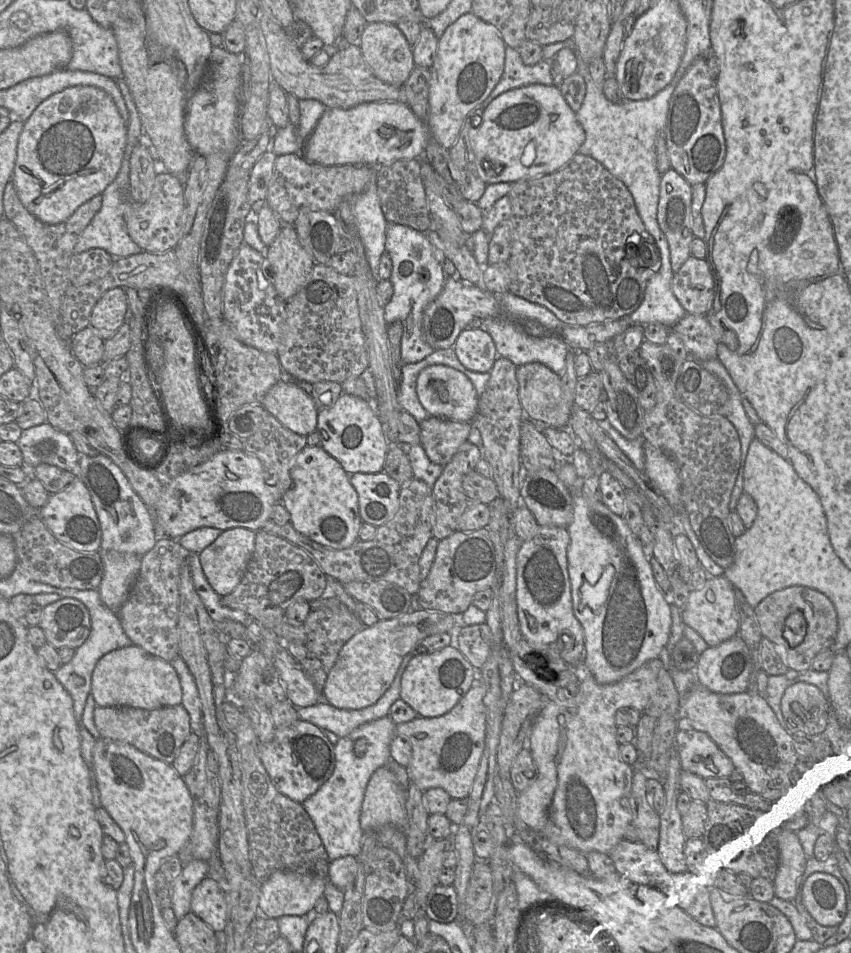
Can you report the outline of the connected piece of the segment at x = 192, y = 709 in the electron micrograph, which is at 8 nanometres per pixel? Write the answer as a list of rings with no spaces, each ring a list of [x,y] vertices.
[[[180,656],[169,663],[176,670],[180,679],[182,688],[181,705],[190,716],[191,731],[200,738],[201,736],[204,736],[202,703],[195,679],[185,661]]]

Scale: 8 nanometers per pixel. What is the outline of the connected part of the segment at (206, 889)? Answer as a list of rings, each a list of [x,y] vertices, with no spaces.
[[[207,876],[195,887],[191,898],[191,912],[215,932],[224,932],[227,920],[226,896],[220,883],[214,878]]]

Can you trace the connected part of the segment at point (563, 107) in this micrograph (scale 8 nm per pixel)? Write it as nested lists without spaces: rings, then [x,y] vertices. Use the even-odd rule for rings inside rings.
[[[531,84],[500,94],[483,111],[480,126],[469,133],[478,173],[487,185],[515,183],[554,173],[571,161],[578,153],[585,138],[585,131],[578,122],[576,113],[561,95],[560,88],[542,84]],[[485,161],[489,161],[501,173],[484,170]]]

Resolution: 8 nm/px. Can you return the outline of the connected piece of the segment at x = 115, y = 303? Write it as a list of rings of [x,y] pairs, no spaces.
[[[109,289],[96,302],[90,316],[90,326],[107,340],[114,336],[127,320],[127,312],[128,299],[125,289]]]

